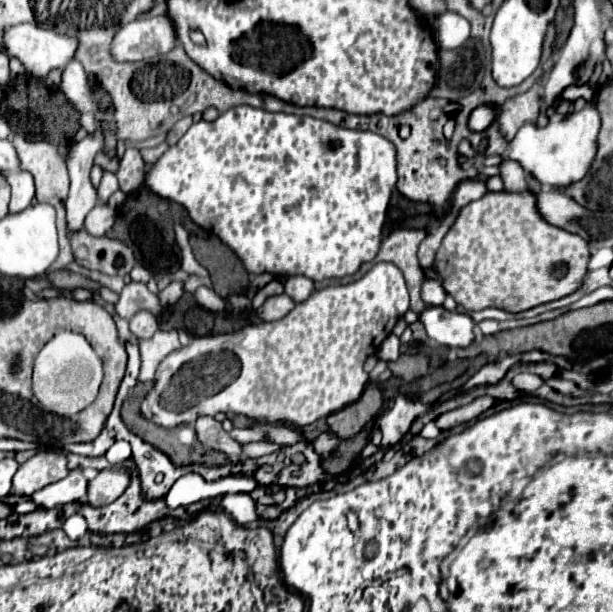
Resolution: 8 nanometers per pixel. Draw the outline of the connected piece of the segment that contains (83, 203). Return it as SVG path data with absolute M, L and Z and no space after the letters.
M104 130L88 134L84 140L74 142L68 154L68 172L70 172L70 194L66 198L66 230L68 238L74 232L84 228L84 218L98 204L96 188L90 182L90 168L94 156L104 148Z

